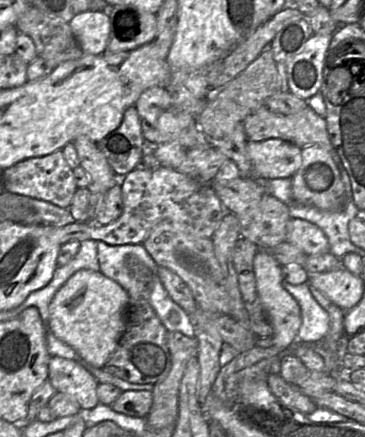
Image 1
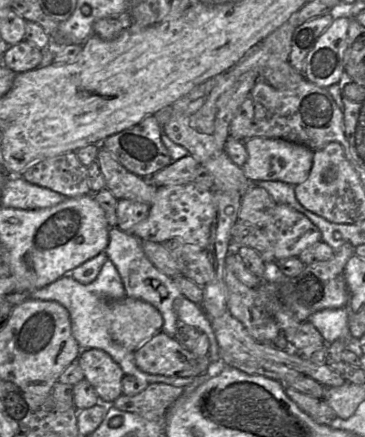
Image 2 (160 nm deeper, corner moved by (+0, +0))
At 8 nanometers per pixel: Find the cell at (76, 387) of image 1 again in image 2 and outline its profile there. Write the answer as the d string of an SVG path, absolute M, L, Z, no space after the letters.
M82 349L77 362L84 379L93 386L101 401L112 403L122 395L125 374L109 354L99 349Z

